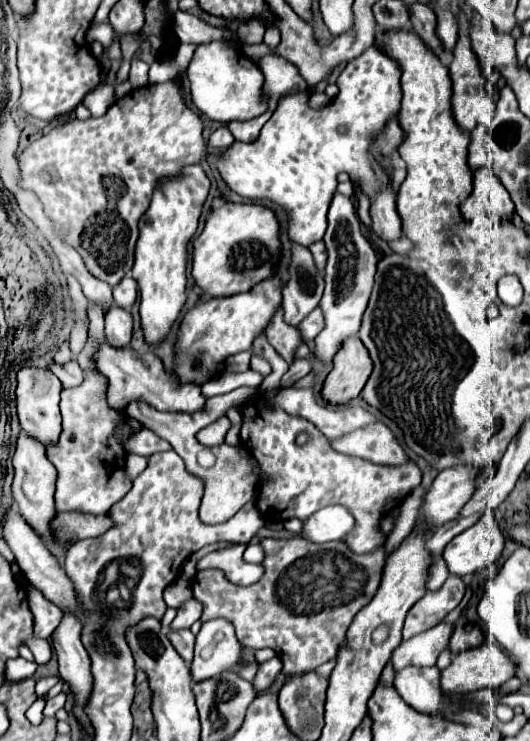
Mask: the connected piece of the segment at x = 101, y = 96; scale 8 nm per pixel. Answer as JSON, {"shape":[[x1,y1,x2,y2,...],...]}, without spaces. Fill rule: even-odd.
{"shape":[[108,84,96,86,88,96,84,98,84,106,90,110,92,116,102,116,114,102,114,88]]}

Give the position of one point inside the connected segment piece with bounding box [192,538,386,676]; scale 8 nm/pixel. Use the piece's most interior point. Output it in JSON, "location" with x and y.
{"location":[304,618]}

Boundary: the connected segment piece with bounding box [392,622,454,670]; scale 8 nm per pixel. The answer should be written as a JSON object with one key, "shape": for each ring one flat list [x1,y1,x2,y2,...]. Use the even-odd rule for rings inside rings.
{"shape":[[440,622,438,626,418,634,410,640,404,640,392,654,392,662,396,670,406,666,434,666,440,652,448,648,450,634,454,632,454,624]]}

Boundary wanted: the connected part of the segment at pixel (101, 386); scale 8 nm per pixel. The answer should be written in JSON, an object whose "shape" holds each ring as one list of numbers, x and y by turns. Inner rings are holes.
{"shape":[[84,370,84,382,80,386,62,390,62,434,54,446,46,446,46,458,58,470,54,492,56,510,106,514,110,506,126,496,132,486,132,480,126,472,126,458,130,454,152,456,156,452,170,450,170,444,148,428,140,428,128,436,118,434,118,426,126,424,128,416,106,402,106,390,106,376,96,370]]}

